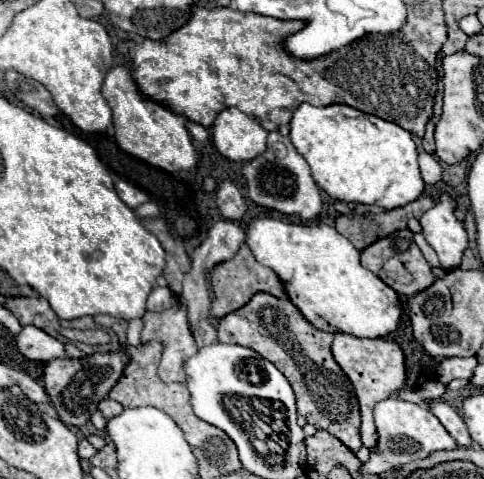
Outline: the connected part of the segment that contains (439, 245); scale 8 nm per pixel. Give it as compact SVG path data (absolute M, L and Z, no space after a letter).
M442 191L436 205L420 217L422 233L428 245L436 251L444 269L456 269L462 261L462 253L468 247L468 235L464 225L456 219L456 199Z

